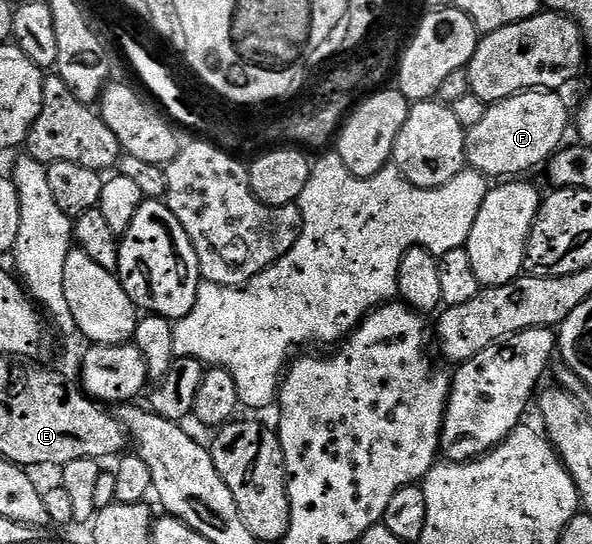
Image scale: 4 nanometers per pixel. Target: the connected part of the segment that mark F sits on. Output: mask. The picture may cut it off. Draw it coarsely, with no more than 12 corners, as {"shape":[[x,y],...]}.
{"shape":[[526,90],[492,103],[465,135],[490,179],[548,163],[571,126],[561,96]]}

